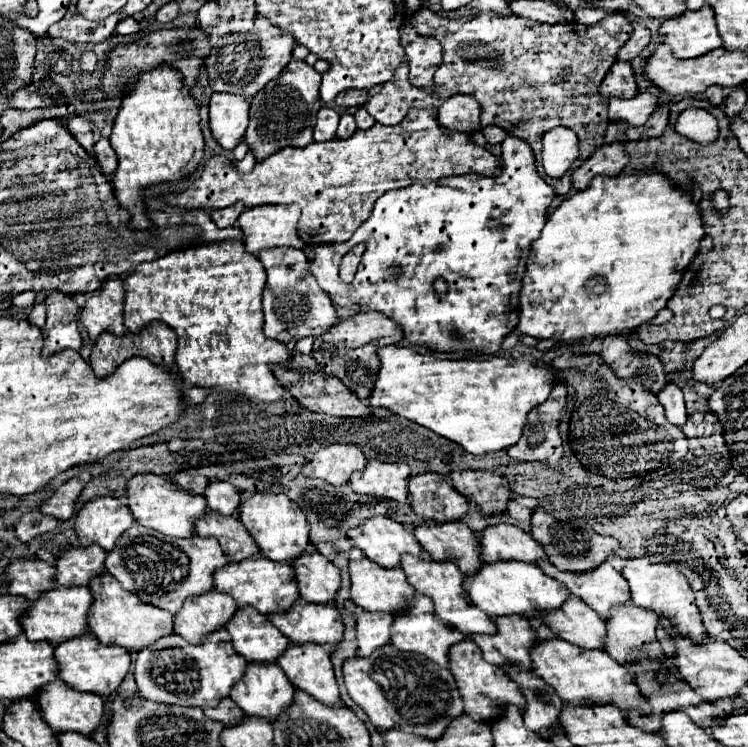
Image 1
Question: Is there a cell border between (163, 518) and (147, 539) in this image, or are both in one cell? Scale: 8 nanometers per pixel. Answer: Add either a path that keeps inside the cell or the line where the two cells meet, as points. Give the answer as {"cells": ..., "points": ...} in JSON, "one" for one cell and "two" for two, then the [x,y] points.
{"cells":"two","points":[[135,523],[152,530],[157,530],[166,536],[176,538],[191,538],[195,533]]}

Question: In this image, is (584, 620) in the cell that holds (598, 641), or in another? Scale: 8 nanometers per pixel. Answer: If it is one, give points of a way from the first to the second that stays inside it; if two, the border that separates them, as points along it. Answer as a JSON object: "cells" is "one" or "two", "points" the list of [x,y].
{"cells":"one","points":[[589,631]]}

